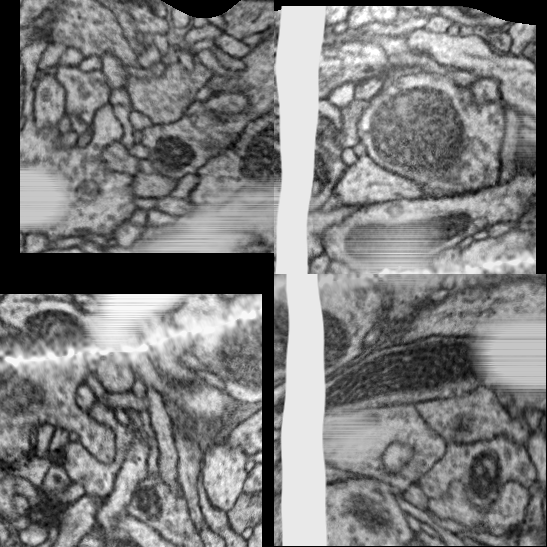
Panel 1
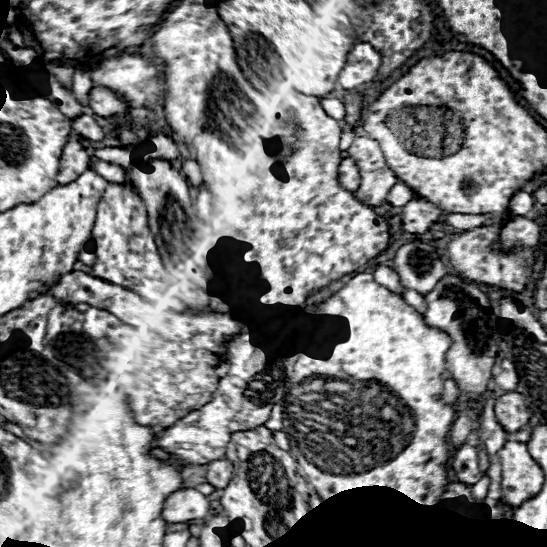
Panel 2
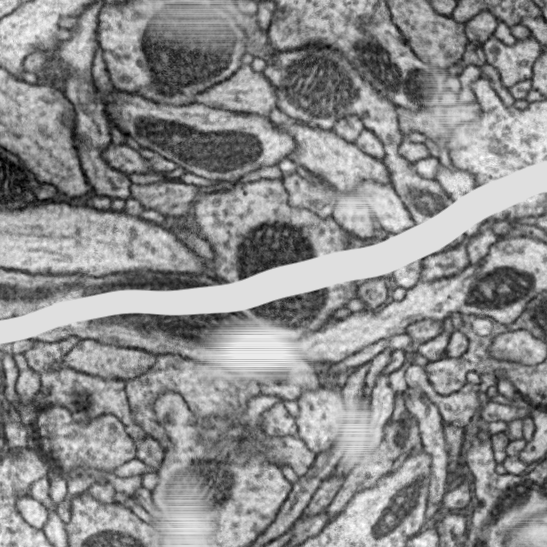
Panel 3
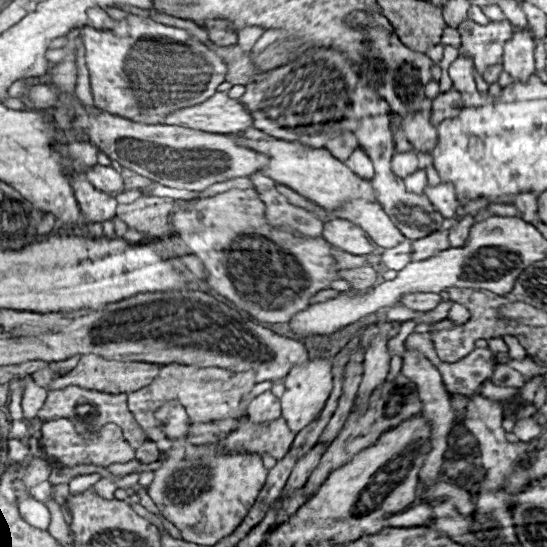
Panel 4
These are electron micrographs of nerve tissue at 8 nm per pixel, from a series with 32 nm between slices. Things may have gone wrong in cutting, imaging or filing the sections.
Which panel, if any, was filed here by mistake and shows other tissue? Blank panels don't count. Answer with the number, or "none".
2

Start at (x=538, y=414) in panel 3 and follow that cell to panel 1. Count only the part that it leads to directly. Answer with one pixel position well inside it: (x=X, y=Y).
(x=1, y=494)

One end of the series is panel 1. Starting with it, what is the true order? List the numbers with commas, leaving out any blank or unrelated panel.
1, 4, 3

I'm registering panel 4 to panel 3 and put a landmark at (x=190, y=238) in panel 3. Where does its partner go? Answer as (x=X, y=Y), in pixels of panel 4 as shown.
(x=174, y=252)

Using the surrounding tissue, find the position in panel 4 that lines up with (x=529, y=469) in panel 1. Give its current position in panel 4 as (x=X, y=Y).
(x=44, y=410)

